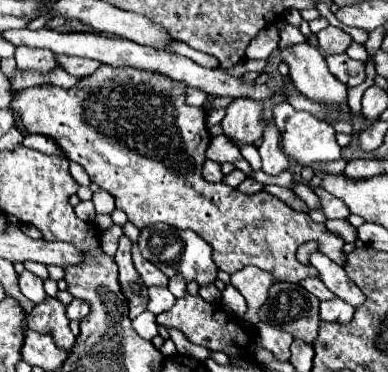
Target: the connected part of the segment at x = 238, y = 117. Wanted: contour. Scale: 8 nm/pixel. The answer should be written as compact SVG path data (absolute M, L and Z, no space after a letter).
M233 99L227 107L227 115L223 119L223 133L229 139L255 145L257 139L263 137L263 105L253 99Z

